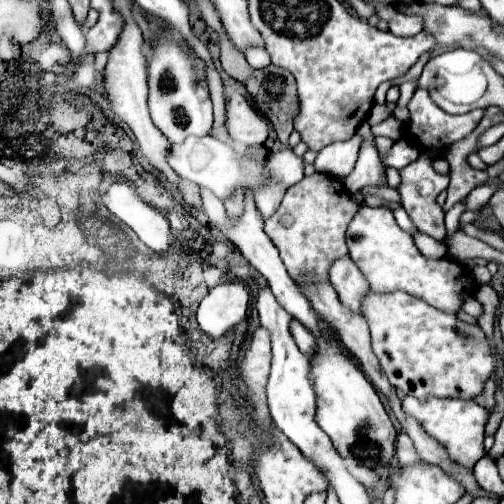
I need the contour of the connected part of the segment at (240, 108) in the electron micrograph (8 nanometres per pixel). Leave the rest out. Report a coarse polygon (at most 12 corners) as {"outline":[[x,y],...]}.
{"outline":[[237,92],[225,128],[243,146],[261,146],[269,122]]}

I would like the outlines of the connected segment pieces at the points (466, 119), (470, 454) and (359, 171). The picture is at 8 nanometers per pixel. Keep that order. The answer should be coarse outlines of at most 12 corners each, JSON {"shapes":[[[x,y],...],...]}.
{"shapes":[[[417,88],[407,104],[405,138],[443,150],[471,134],[484,116],[443,112]],[[413,396],[403,412],[473,468],[489,412],[473,400]],[[363,140],[353,172],[349,192],[379,186],[383,166],[373,140]]]}

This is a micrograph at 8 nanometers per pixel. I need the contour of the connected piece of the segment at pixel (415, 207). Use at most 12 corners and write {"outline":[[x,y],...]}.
{"outline":[[421,154],[401,170],[401,206],[417,230],[445,242],[435,202],[449,184]]}

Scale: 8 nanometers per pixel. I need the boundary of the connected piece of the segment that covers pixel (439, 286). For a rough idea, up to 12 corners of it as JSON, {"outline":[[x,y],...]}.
{"outline":[[361,206],[351,260],[371,292],[403,290],[455,314],[475,282],[425,260],[389,208]]}

